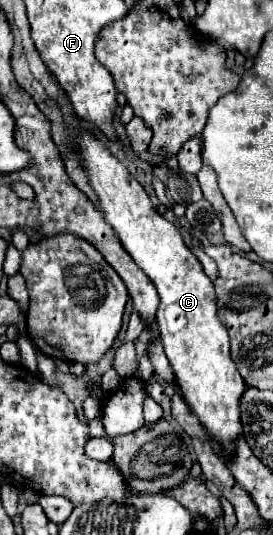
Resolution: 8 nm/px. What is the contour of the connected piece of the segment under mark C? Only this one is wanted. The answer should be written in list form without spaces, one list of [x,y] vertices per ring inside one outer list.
[[[80,132],[76,142],[84,152],[82,160],[86,172],[92,188],[98,194],[108,224],[114,228],[122,246],[154,282],[160,294],[156,322],[164,352],[174,370],[178,392],[188,404],[190,412],[196,414],[208,436],[218,444],[222,456],[232,458],[238,448],[238,438],[242,436],[240,398],[246,384],[230,358],[228,332],[216,316],[214,286],[208,282],[200,262],[184,244],[178,228],[156,212],[144,188],[108,152],[108,148],[86,132]]]

